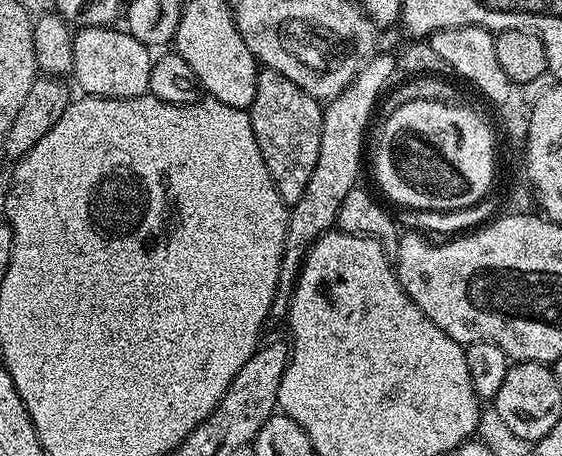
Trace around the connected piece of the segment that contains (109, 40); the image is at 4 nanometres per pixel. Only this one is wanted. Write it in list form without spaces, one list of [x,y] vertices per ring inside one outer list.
[[[117,26],[77,28],[73,34],[73,71],[71,76],[72,79],[77,79],[78,86],[82,88],[80,91],[87,96],[126,100],[146,95],[149,91],[154,59],[154,53],[146,48],[143,42],[139,42],[130,32]]]

